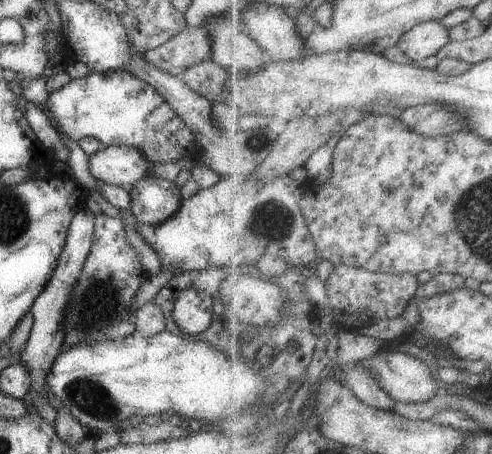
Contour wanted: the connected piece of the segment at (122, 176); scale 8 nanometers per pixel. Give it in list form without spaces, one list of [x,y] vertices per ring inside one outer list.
[[[108,145],[88,157],[90,174],[102,184],[134,185],[148,176],[148,167],[151,169],[151,166],[139,150],[124,145]]]

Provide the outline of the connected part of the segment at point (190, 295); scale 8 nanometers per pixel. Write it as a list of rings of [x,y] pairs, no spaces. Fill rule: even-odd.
[[[193,286],[180,290],[173,300],[171,315],[182,334],[201,334],[212,322],[213,298]]]

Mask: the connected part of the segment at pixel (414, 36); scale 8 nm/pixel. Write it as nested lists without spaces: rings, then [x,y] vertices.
[[[440,20],[419,24],[405,34],[399,48],[413,62],[424,60],[428,56],[439,56],[443,48],[453,41],[451,30]]]

